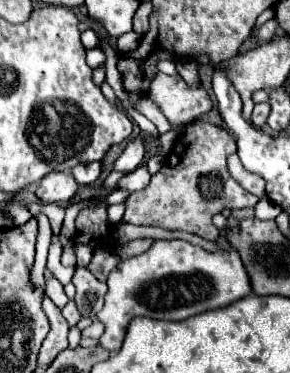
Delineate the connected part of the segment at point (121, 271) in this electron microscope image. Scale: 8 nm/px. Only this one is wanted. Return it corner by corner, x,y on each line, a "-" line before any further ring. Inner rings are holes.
155,241
145,253
123,259
107,279
109,291
97,319
105,323
105,333
99,339
101,347
115,353
121,349
127,325
133,317
145,315
153,319
183,321
211,309
225,307
251,293
251,283
239,255
233,251
209,253
187,241

